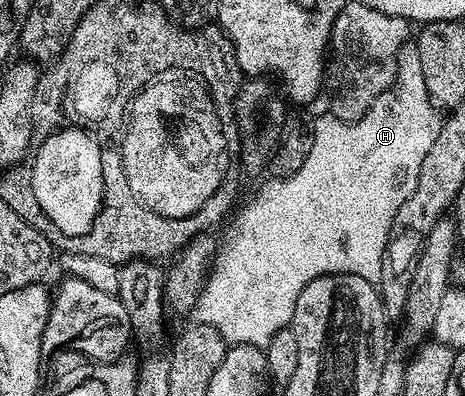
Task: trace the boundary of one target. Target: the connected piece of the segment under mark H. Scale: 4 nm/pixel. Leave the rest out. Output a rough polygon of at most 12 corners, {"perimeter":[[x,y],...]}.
{"perimeter":[[417,42],[238,215],[192,306],[265,349],[321,275],[381,280],[443,116]]}

